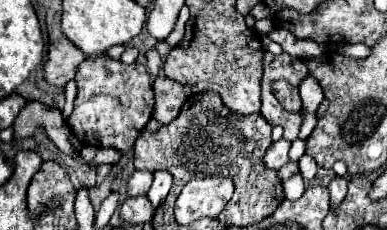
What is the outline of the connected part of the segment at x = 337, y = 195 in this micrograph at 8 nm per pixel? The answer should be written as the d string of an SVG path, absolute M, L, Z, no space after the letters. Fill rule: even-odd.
M336 178L336 180L330 182L328 190L330 190L330 208L336 210L336 208L342 204L342 200L346 198L348 180L346 180L346 178Z

